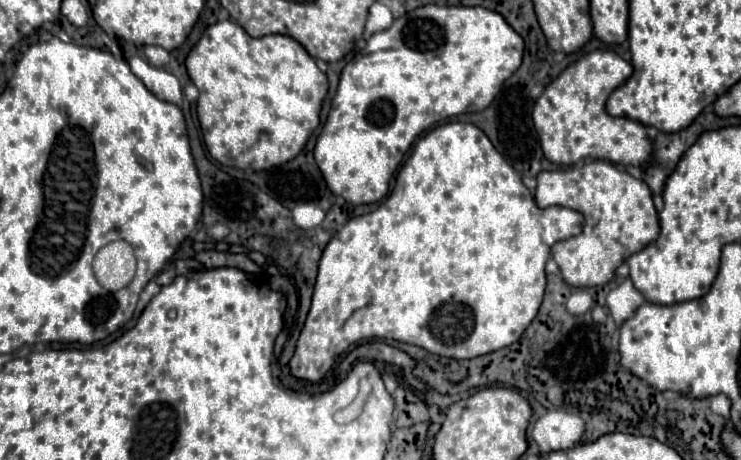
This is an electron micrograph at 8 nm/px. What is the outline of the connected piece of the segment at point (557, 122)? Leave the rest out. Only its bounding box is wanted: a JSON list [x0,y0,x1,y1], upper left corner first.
[533,49,651,165]

